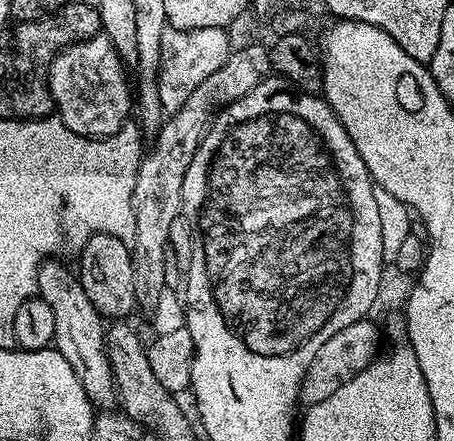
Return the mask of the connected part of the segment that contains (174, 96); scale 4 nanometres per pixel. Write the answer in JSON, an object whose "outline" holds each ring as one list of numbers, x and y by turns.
{"outline":[[166,27,163,31,163,47,161,48,161,69,157,72,157,86,162,110,176,111,180,109,185,97,211,71,219,71,229,58,231,44,224,28,216,29,174,29]]}

